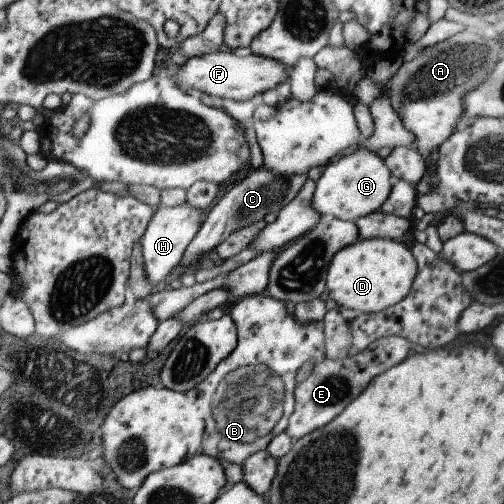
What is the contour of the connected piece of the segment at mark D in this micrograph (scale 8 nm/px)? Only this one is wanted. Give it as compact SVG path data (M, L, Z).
M389 239L358 240L340 250L327 271L326 292L340 308L358 313L378 313L390 309L410 293L417 276L417 263L403 241Z

